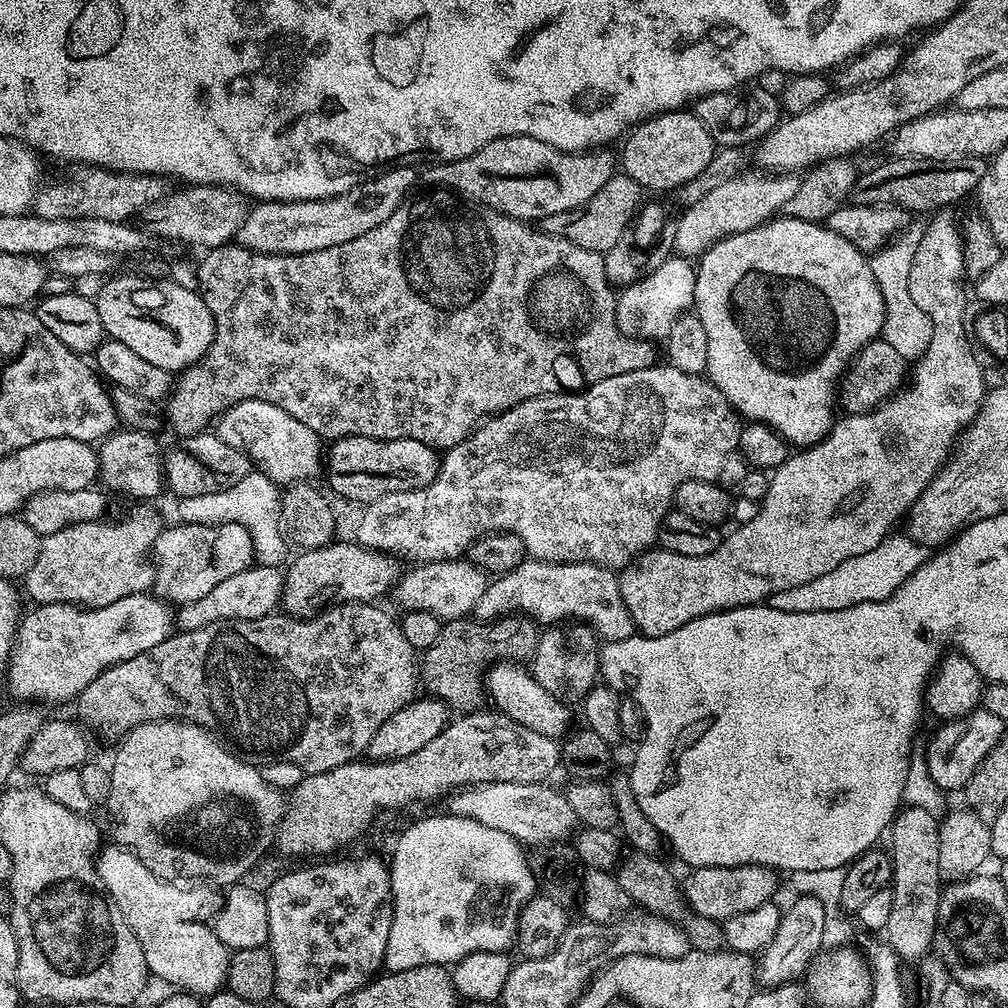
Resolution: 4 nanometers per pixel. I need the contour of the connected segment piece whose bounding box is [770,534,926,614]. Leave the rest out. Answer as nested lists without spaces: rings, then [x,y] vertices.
[[[889,534],[885,540],[878,542],[874,550],[866,550],[866,554],[854,554],[854,558],[846,558],[846,562],[838,562],[834,570],[814,578],[811,582],[802,582],[802,586],[790,586],[790,590],[782,590],[770,597],[770,607],[774,610],[786,610],[798,614],[825,612],[826,610],[846,610],[846,606],[861,604],[867,600],[884,600],[918,566],[926,559],[924,545],[914,542],[907,534]]]

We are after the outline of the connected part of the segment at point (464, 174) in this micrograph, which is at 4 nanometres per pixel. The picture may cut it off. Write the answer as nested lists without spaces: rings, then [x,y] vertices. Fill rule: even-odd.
[[[500,136],[496,140],[491,140],[489,144],[483,144],[477,152],[466,158],[436,162],[433,165],[433,168],[422,172],[422,180],[432,184],[428,186],[439,186],[444,190],[464,188],[465,197],[475,198],[485,208],[493,208],[503,216],[525,222],[544,219],[547,221],[549,218],[559,218],[572,212],[575,208],[581,208],[586,201],[594,198],[594,194],[598,194],[598,190],[602,190],[602,186],[606,186],[608,179],[614,175],[612,156],[608,150],[563,152],[546,142],[538,142],[538,138],[529,136]]]

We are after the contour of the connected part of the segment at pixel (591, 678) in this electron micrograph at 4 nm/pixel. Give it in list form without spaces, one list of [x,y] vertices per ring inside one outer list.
[[[568,622],[563,626],[548,626],[541,631],[530,661],[530,671],[542,690],[565,702],[583,702],[597,683],[599,670],[598,637],[593,629],[579,622]]]

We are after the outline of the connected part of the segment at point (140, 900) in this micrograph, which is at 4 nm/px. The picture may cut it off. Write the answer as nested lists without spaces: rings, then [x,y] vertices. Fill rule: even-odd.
[[[119,846],[101,847],[98,853],[96,869],[104,883],[104,890],[108,894],[109,901],[114,905],[115,911],[122,914],[122,918],[130,926],[130,930],[138,938],[142,946],[142,954],[146,954],[146,966],[153,977],[165,980],[168,984],[173,984],[173,989],[187,992],[197,998],[207,998],[225,987],[228,978],[228,957],[230,951],[215,936],[213,929],[207,923],[198,921],[183,921],[171,912],[165,913],[164,908],[152,898],[152,884],[156,884],[159,876],[156,876],[133,852]]]

